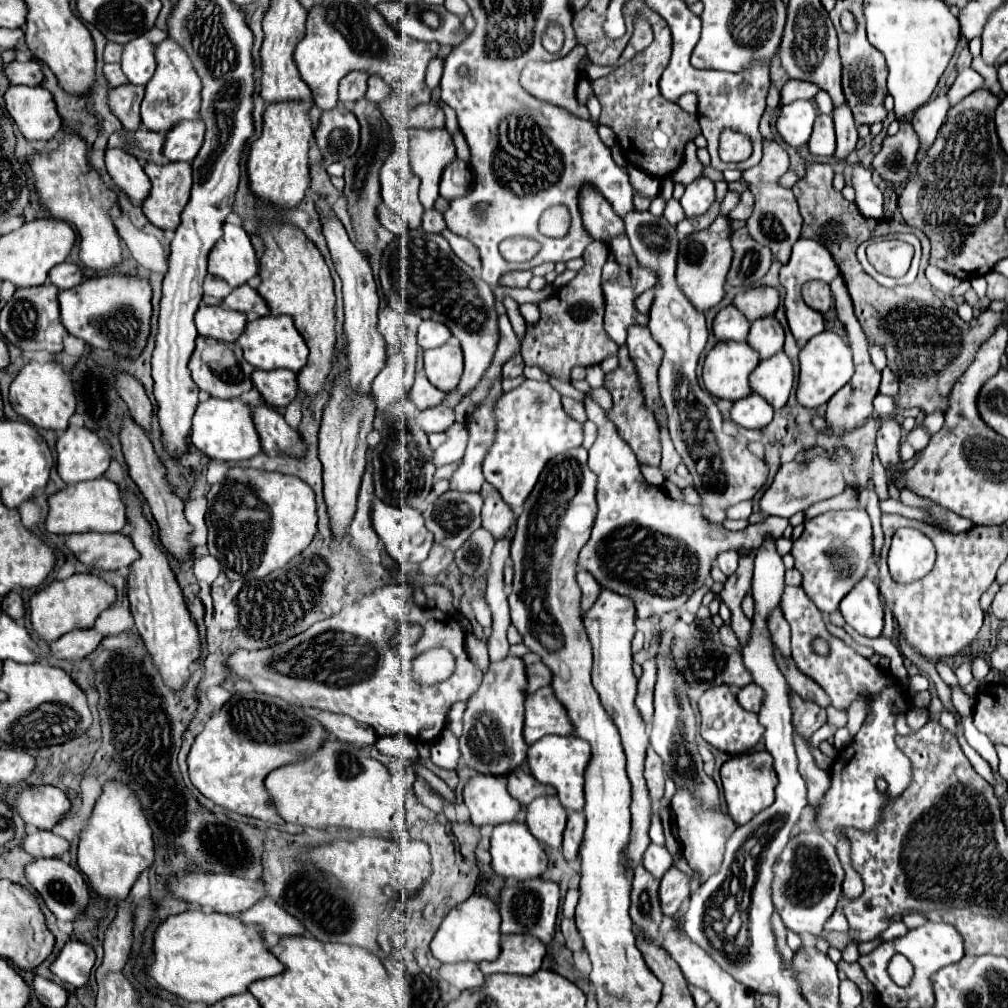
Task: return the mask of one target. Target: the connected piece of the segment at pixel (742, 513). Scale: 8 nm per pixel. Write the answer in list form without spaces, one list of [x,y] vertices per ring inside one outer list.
[[[743,501],[727,509],[727,519],[749,519],[749,515],[751,515],[751,501]]]

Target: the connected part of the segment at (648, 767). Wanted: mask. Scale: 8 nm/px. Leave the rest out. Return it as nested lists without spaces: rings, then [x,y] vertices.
[[[647,749],[647,759],[645,759],[645,781],[649,787],[651,801],[659,801],[663,797],[663,787],[665,787],[665,773],[663,773],[663,761],[661,757],[653,751]]]

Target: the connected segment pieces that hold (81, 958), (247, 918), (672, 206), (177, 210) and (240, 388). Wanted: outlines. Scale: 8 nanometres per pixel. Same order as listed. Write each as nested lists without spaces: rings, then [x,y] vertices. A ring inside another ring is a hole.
[[[69,941],[55,963],[51,965],[51,971],[67,985],[83,987],[89,981],[91,969],[95,965],[95,951],[81,943],[81,941]]]
[[[271,897],[261,899],[259,903],[255,903],[251,909],[243,911],[237,917],[243,923],[259,925],[263,929],[263,939],[269,947],[277,945],[277,941],[283,937],[293,937],[293,935],[305,933],[305,927],[301,925],[301,921],[297,921],[287,911],[283,911]]]
[[[669,199],[667,201],[667,207],[665,207],[665,219],[671,223],[671,225],[677,225],[681,219],[685,219],[685,213],[683,213],[683,209],[681,209],[681,205],[679,205],[679,201],[677,199]]]
[[[167,163],[167,165],[145,165],[145,173],[151,179],[151,193],[143,201],[145,217],[159,229],[175,231],[183,207],[189,201],[191,191],[191,165],[189,163]]]
[[[197,337],[197,347],[193,351],[193,357],[189,359],[191,377],[201,391],[207,391],[211,397],[219,397],[219,399],[233,399],[253,389],[251,373],[255,367],[243,359],[241,347],[239,351],[233,349],[231,353],[231,369],[221,365],[217,365],[219,369],[215,369],[201,357],[205,345],[207,345],[205,337]]]

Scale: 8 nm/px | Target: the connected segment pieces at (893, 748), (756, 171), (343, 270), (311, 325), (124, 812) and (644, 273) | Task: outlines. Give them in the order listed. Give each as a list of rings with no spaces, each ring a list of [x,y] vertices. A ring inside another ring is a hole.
[[[785,585],[783,597],[781,597],[781,611],[791,627],[791,649],[793,649],[793,661],[797,669],[819,683],[823,691],[831,697],[835,709],[849,709],[849,705],[861,695],[869,693],[871,697],[871,711],[865,719],[865,725],[861,731],[853,737],[851,745],[837,751],[831,775],[829,793],[821,799],[821,805],[815,809],[815,827],[821,833],[833,833],[839,827],[857,827],[861,831],[873,829],[881,821],[881,809],[895,797],[899,797],[905,787],[911,781],[911,763],[901,753],[901,749],[895,745],[895,719],[899,713],[907,713],[907,701],[903,689],[895,683],[895,679],[887,677],[883,671],[873,667],[869,659],[855,653],[851,647],[847,647],[841,639],[833,637],[827,627],[823,613],[809,601],[803,587],[791,587]],[[815,637],[827,639],[831,645],[829,657],[819,657],[811,649],[811,641]],[[883,777],[889,783],[887,793],[879,793],[875,787],[875,779]]]
[[[763,139],[763,149],[765,149],[765,153],[763,153],[763,159],[759,161],[759,165],[755,165],[753,169],[747,169],[743,173],[743,179],[751,183],[751,191],[755,195],[755,209],[747,221],[747,229],[757,243],[767,245],[771,249],[773,257],[785,265],[791,257],[793,243],[799,239],[803,217],[799,213],[799,207],[797,207],[797,201],[795,201],[791,189],[777,185],[777,179],[789,169],[789,155],[787,155],[785,147],[781,145],[781,141]]]
[[[319,215],[321,229],[327,241],[327,247],[331,251],[331,259],[335,265],[335,271],[339,273],[343,281],[343,299],[345,299],[345,335],[347,335],[347,353],[349,353],[349,385],[355,393],[370,393],[373,379],[379,375],[379,371],[385,367],[387,353],[385,353],[385,341],[377,333],[377,309],[379,309],[379,295],[375,287],[375,279],[371,273],[369,263],[365,257],[355,249],[355,245],[349,241],[347,231],[343,223],[337,217],[323,217]]]
[[[265,223],[259,227],[263,243],[259,293],[273,315],[291,315],[297,331],[309,347],[309,361],[297,373],[299,389],[305,393],[321,391],[335,357],[335,293],[329,267],[319,249],[299,227],[289,223]]]
[[[107,781],[91,815],[85,821],[77,851],[79,869],[87,875],[97,895],[121,901],[131,891],[137,875],[153,863],[153,839],[149,821],[137,801],[137,793],[119,781]]]
[[[619,235],[611,241],[611,255],[609,255],[606,264],[602,269],[601,286],[605,299],[605,331],[609,335],[610,339],[613,339],[618,346],[623,345],[627,338],[627,327],[631,323],[639,323],[639,325],[647,325],[647,315],[639,313],[633,305],[635,297],[641,295],[643,291],[651,289],[655,285],[657,277],[647,271],[647,269],[641,269],[633,251],[631,251],[631,245],[629,245],[629,239],[627,235]]]

